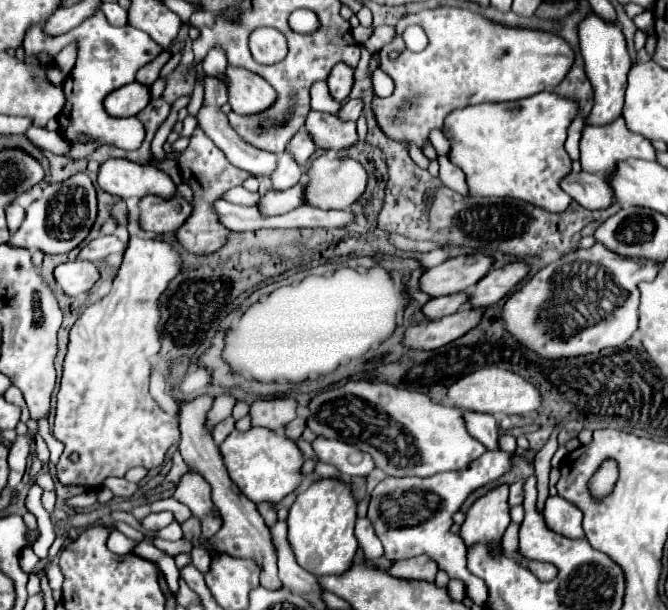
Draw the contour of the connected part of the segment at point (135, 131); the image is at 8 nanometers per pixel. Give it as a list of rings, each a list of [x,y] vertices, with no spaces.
[[[98,10],[92,18],[82,22],[80,26],[76,26],[76,30],[70,30],[68,34],[64,34],[60,38],[48,36],[48,34],[44,34],[40,24],[32,24],[24,36],[24,50],[26,50],[26,54],[50,52],[52,56],[56,56],[70,42],[78,42],[78,60],[76,60],[76,66],[72,68],[68,80],[62,86],[62,90],[66,94],[66,108],[64,108],[64,112],[58,114],[58,124],[60,124],[58,132],[70,146],[70,150],[64,156],[74,158],[74,160],[88,158],[94,150],[98,150],[100,146],[106,146],[106,144],[118,146],[124,150],[136,150],[144,140],[142,122],[136,116],[130,116],[130,118],[110,116],[104,108],[104,98],[110,92],[134,82],[136,72],[142,66],[146,66],[148,62],[152,62],[162,52],[160,46],[156,46],[144,32],[136,30],[134,26],[116,28],[116,26],[108,24],[102,10]]]

